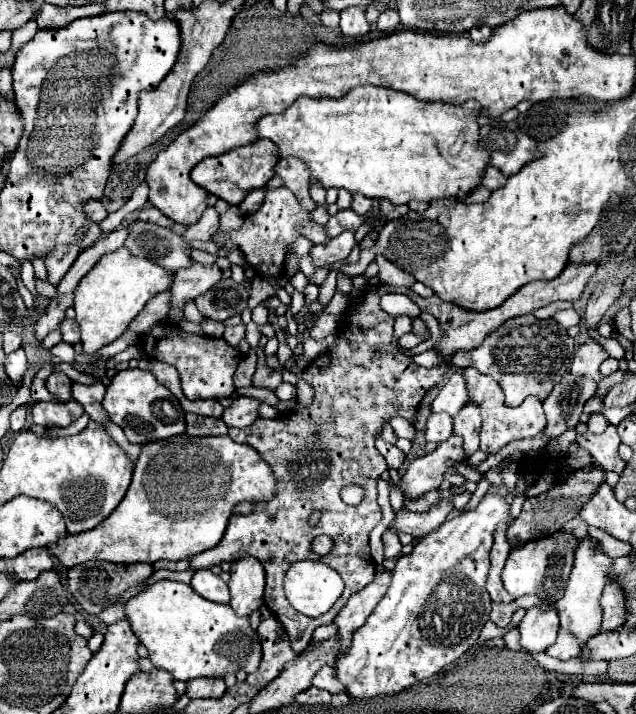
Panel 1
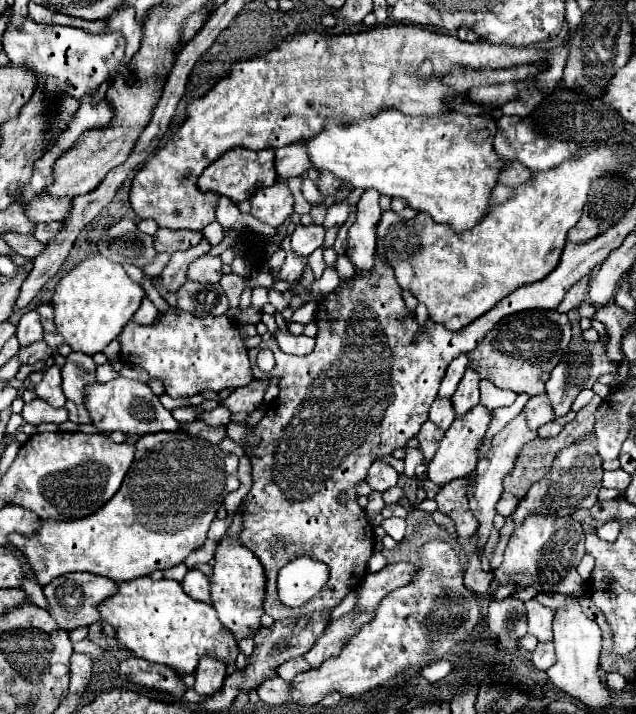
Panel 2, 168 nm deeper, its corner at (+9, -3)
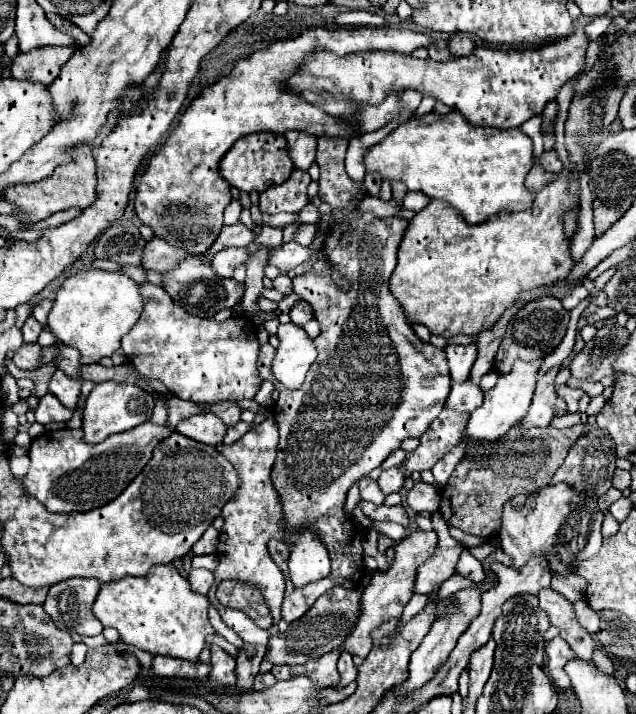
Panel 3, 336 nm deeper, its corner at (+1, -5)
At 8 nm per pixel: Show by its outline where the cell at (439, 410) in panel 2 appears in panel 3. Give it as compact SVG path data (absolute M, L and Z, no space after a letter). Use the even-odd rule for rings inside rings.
M469 380L463 384L453 384L451 394L445 402L445 408L455 412L471 414L483 402L483 392L479 386L473 386Z

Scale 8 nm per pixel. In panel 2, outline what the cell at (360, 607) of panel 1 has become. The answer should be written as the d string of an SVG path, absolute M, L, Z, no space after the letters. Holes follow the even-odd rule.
M397 562L387 564L383 570L375 574L367 574L359 588L359 600L355 608L359 610L375 610L379 602L393 590L405 586L409 580L413 580L417 566L413 562Z

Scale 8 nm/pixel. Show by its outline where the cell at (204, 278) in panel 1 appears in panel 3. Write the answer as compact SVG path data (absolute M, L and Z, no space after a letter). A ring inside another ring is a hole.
M227 248L215 254L211 260L211 268L221 278L233 278L233 270L247 260L247 248Z

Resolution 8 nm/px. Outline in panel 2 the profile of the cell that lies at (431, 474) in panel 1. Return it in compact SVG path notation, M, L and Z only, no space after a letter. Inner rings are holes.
M477 404L475 408L471 408L465 416L457 418L451 428L445 432L437 454L433 456L431 464L427 464L429 470L429 480L435 482L437 486L443 486L455 478L465 478L469 474L473 474L475 466L477 466L477 450L483 444L483 438L489 430L489 424L493 420L493 410L485 408L483 404Z

